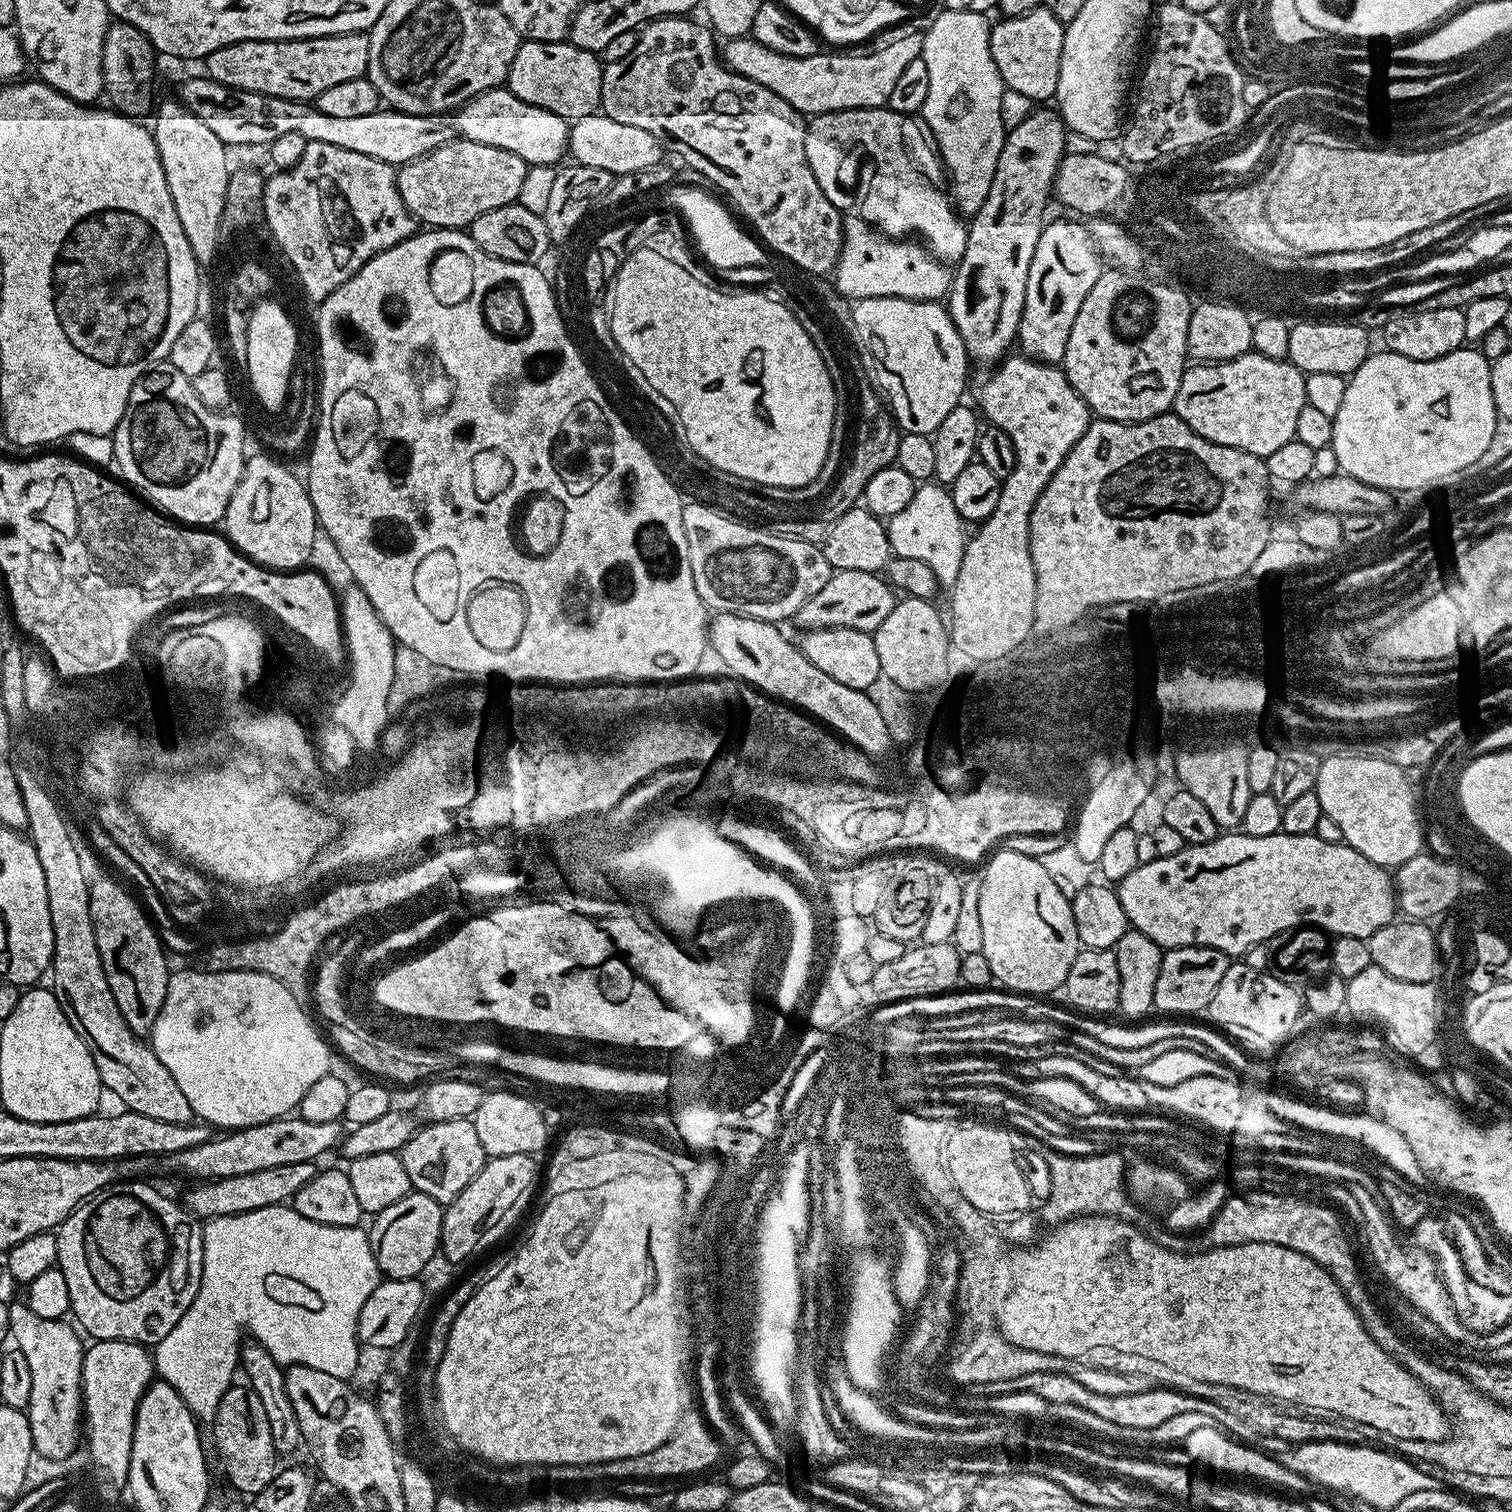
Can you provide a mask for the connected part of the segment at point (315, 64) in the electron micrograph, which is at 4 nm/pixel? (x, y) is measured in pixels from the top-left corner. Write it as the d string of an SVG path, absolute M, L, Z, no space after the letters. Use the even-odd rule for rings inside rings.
M347 32L333 36L315 36L305 40L247 40L234 42L230 46L222 46L222 50L214 50L203 61L203 71L208 79L222 82L222 86L230 86L238 90L250 90L267 96L290 98L291 100L315 101L322 90L330 90L330 86L338 86L341 82L354 82L361 79L368 71L370 62L370 42L363 32Z

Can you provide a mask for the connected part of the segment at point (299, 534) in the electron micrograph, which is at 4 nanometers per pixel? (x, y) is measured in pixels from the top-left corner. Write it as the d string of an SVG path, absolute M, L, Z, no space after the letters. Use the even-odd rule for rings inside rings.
M249 455L245 459L244 473L226 506L222 528L227 539L249 560L255 560L272 570L296 570L307 565L311 558L311 547L318 535L316 511L308 497L305 481L301 477L299 480L286 465L279 464L281 461L275 455L263 455Z

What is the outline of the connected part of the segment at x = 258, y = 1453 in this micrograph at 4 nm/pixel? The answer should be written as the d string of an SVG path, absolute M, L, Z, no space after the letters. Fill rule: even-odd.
M233 1386L224 1391L210 1431L216 1435L216 1452L220 1455L224 1476L232 1483L234 1491L241 1492L244 1498L251 1498L270 1486L278 1471L278 1453L270 1434L270 1418L266 1418L262 1401L252 1388Z

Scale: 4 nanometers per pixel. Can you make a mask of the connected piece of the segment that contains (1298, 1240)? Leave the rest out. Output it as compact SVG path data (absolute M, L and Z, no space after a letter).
M1248 1190L1245 1196L1229 1195L1228 1200L1211 1220L1206 1228L1208 1233L1208 1248L1221 1248L1231 1244L1245 1244L1246 1242L1270 1242L1278 1246L1286 1246L1306 1254L1318 1266L1322 1266L1338 1282L1338 1286L1344 1291L1344 1297L1350 1302L1352 1308L1360 1316L1365 1330L1383 1346L1391 1356L1395 1356L1401 1361L1404 1367L1414 1373L1424 1385L1431 1389L1434 1394L1440 1393L1444 1389L1444 1400L1452 1400L1456 1408L1468 1408L1468 1404L1476 1404L1476 1396L1468 1392L1468 1388L1460 1388L1460 1379L1465 1373L1458 1370L1452 1376L1456 1368L1452 1366L1442 1366L1435 1364L1428 1356L1423 1356L1420 1352L1415 1352L1407 1344L1405 1337L1398 1333L1388 1336L1389 1317L1384 1317L1380 1313L1380 1308L1376 1305L1376 1300L1372 1297L1370 1289L1364 1285L1364 1276L1360 1273L1360 1264L1356 1261L1356 1256L1352 1253L1352 1248L1348 1245L1348 1236L1344 1233L1344 1228L1340 1225L1340 1220L1336 1217L1337 1209L1324 1204L1311 1204L1308 1200L1299 1200L1296 1196L1275 1196L1272 1192L1256 1192L1260 1190Z

